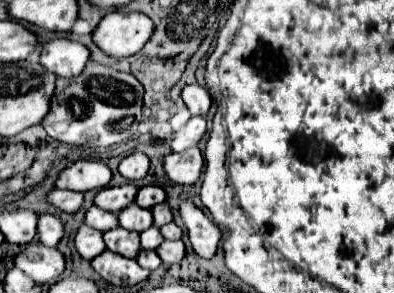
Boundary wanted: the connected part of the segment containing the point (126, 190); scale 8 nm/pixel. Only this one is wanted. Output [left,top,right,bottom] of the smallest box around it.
[94,184,138,212]

